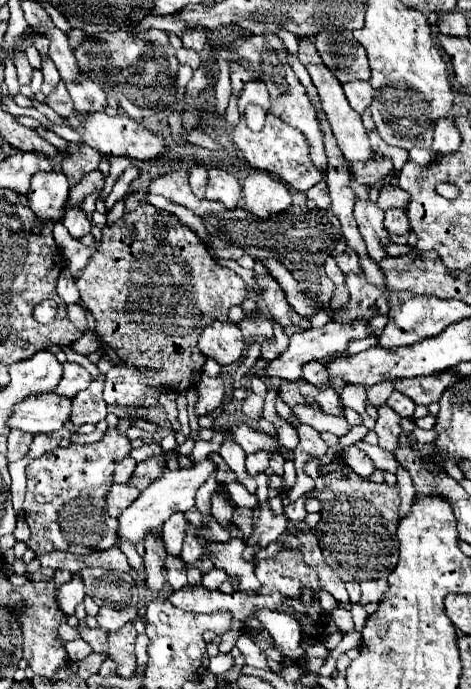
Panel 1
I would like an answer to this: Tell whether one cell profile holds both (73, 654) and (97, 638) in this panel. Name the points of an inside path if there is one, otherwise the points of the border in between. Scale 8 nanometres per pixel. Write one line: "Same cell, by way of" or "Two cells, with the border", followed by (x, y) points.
Two cells, with the border (79, 638), (89, 643), (94, 652)

